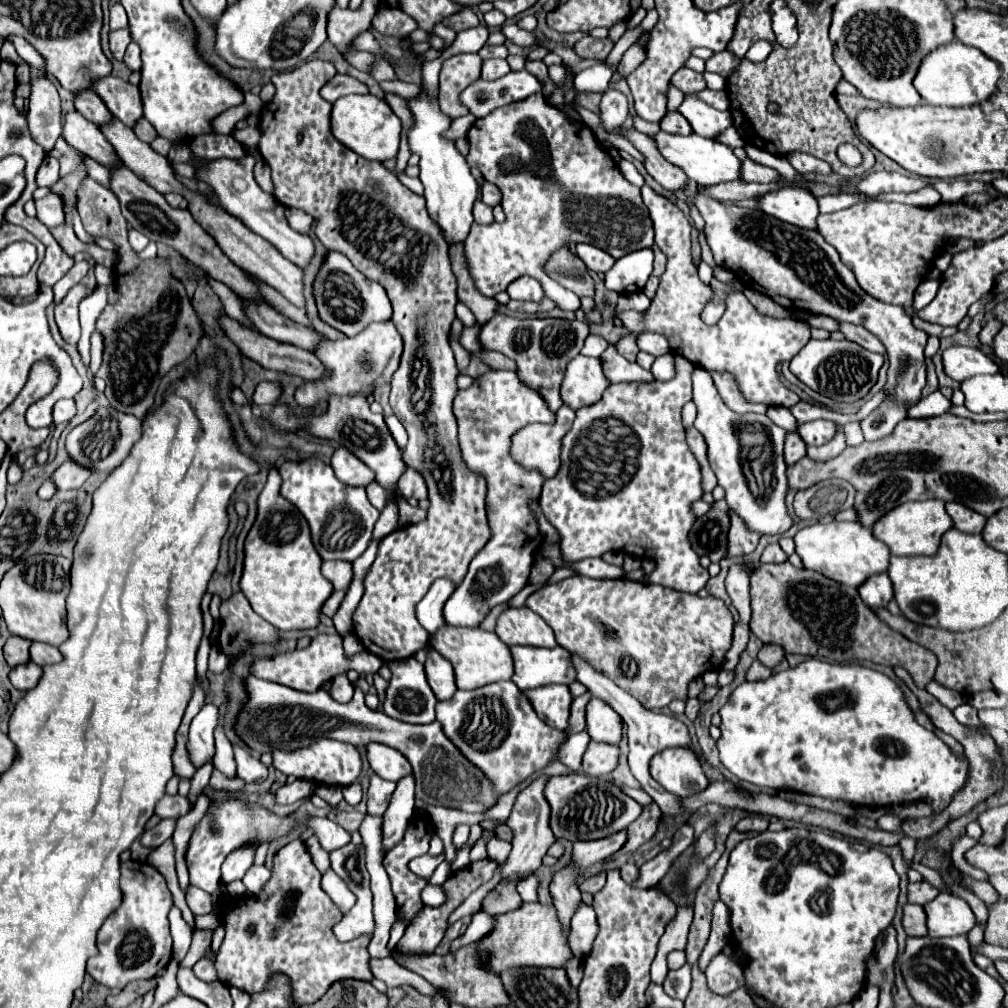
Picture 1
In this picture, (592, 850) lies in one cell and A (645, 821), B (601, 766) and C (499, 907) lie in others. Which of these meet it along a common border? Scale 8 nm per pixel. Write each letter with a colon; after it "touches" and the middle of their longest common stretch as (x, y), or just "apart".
A: touches (625, 842)
B: apart
C: apart

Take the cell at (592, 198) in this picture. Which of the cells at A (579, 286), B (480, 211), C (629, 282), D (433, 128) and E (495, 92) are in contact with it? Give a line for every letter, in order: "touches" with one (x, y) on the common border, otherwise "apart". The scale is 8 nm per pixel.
A: touches (553, 278)
B: touches (483, 223)
C: touches (632, 251)
D: touches (469, 232)
E: touches (509, 103)

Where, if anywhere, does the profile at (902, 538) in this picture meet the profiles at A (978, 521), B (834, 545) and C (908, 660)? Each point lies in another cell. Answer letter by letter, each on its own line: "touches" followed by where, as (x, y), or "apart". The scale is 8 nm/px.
A: touches (948, 515)
B: touches (880, 541)
C: apart

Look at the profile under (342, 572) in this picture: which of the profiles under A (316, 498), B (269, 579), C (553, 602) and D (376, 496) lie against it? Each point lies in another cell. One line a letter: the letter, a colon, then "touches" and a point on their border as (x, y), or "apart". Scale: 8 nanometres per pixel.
A: touches (337, 560)
B: touches (326, 577)
C: apart
D: apart

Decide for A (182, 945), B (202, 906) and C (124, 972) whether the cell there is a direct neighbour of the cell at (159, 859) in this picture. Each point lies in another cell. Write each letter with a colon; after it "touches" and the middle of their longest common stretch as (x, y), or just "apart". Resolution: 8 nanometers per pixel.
A: touches (183, 917)
B: touches (188, 906)
C: touches (164, 878)

